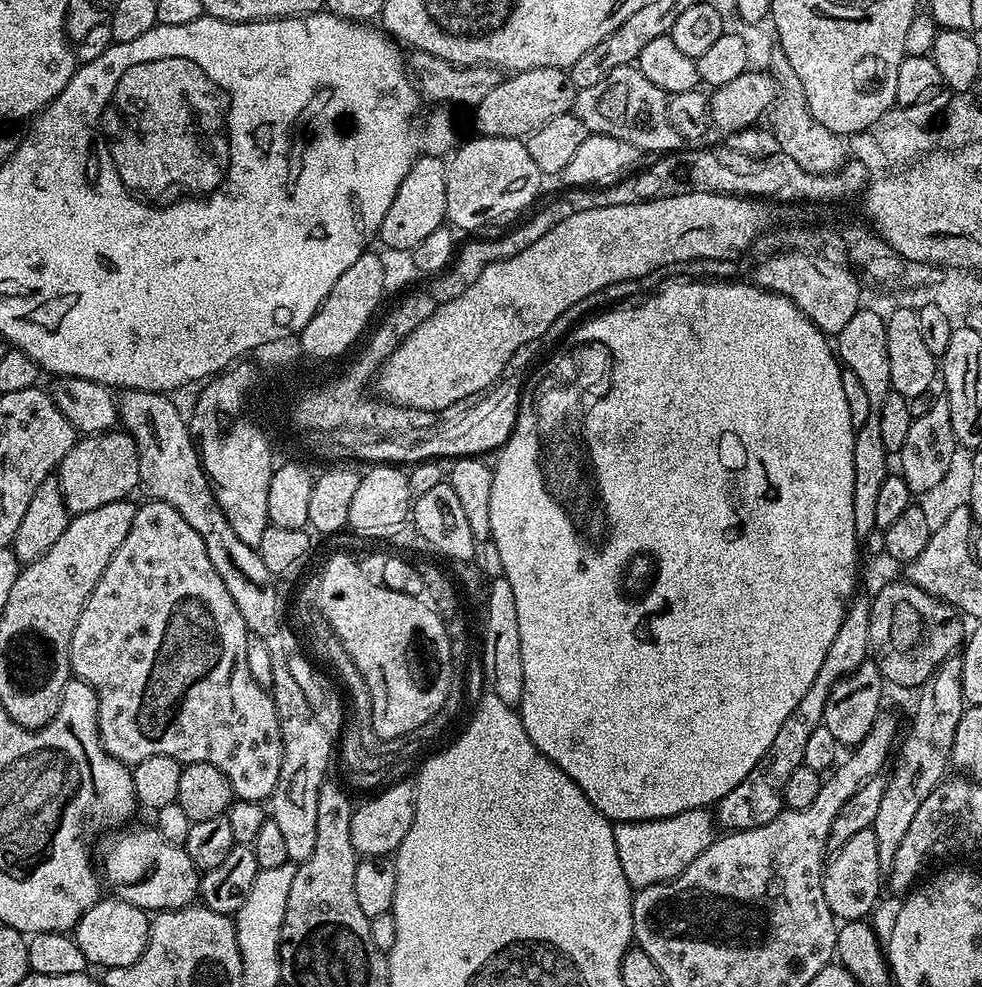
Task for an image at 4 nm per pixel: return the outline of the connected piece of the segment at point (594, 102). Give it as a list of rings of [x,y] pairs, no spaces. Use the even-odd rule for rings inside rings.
[[[627,64],[610,70],[610,74],[606,74],[606,78],[602,78],[602,82],[597,82],[595,86],[579,89],[576,93],[574,114],[578,118],[582,118],[589,133],[610,138],[622,138],[626,142],[630,142],[630,146],[634,146],[642,154],[648,154],[648,152],[676,154],[681,151],[682,137],[678,130],[674,130],[674,126],[670,122],[668,97],[669,93],[654,86],[654,82],[650,82],[650,78],[646,78],[646,74],[642,74],[639,67]]]

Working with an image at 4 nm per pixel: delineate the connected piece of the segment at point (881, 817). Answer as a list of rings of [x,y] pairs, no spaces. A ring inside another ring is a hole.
[[[956,654],[947,656],[932,671],[926,683],[920,685],[918,695],[920,701],[917,702],[916,713],[912,716],[912,729],[905,740],[903,737],[898,753],[891,763],[892,776],[887,777],[886,794],[871,826],[874,838],[878,838],[878,862],[884,870],[891,868],[894,854],[898,854],[898,846],[902,846],[902,838],[906,838],[910,822],[914,822],[914,814],[918,814],[922,802],[926,802],[926,798],[930,798],[940,781],[945,779],[947,772],[944,771],[949,771],[954,734],[966,707],[962,690],[961,657]]]

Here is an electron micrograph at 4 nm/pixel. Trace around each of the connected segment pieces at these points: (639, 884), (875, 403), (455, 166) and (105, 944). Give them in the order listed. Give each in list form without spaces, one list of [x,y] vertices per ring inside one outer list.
[[[705,808],[686,810],[666,819],[617,821],[613,828],[615,849],[622,862],[623,873],[634,890],[675,880],[716,838],[713,813]]]
[[[868,306],[861,307],[859,312],[842,326],[842,330],[835,337],[834,348],[838,359],[844,368],[854,370],[854,375],[862,381],[866,394],[870,398],[870,414],[866,423],[856,429],[854,438],[854,530],[857,537],[865,538],[871,532],[877,531],[876,505],[882,482],[890,475],[888,460],[890,453],[886,446],[882,446],[881,419],[882,402],[886,402],[889,392],[892,391],[890,382],[890,354],[886,351],[885,317],[871,312]]]
[[[477,135],[451,153],[446,170],[446,220],[453,229],[480,228],[511,212],[520,212],[536,200],[542,173],[523,139]]]
[[[102,898],[94,906],[90,906],[90,910],[82,914],[74,929],[74,939],[82,954],[86,954],[89,965],[96,967],[97,964],[100,970],[125,968],[138,962],[148,941],[149,913],[125,900],[111,899]]]

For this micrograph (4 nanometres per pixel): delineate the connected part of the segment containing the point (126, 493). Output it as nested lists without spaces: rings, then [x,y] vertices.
[[[124,430],[111,432],[93,432],[84,434],[76,441],[76,445],[62,458],[58,469],[60,488],[63,490],[63,498],[69,513],[85,512],[86,510],[98,510],[98,506],[106,506],[110,502],[127,500],[133,494],[135,488],[141,487],[140,467],[138,466],[138,450],[136,442]]]

